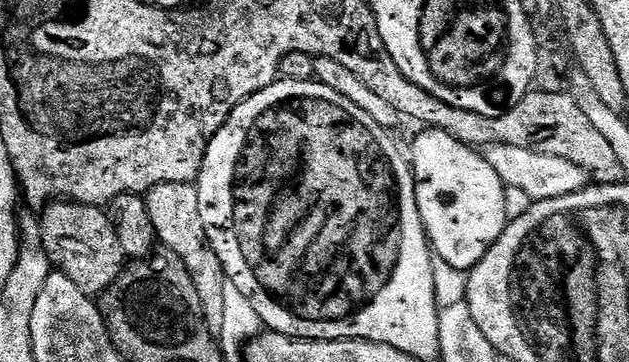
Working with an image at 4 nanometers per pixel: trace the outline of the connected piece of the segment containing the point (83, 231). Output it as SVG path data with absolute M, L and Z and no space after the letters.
M53 200L44 207L39 215L39 220L44 246L54 259L59 273L66 275L70 280L74 280L74 284L78 284L78 288L82 293L89 296L103 294L105 290L109 290L116 283L120 273L126 269L122 244L118 244L118 236L114 232L112 221L101 207L87 206L81 202Z

